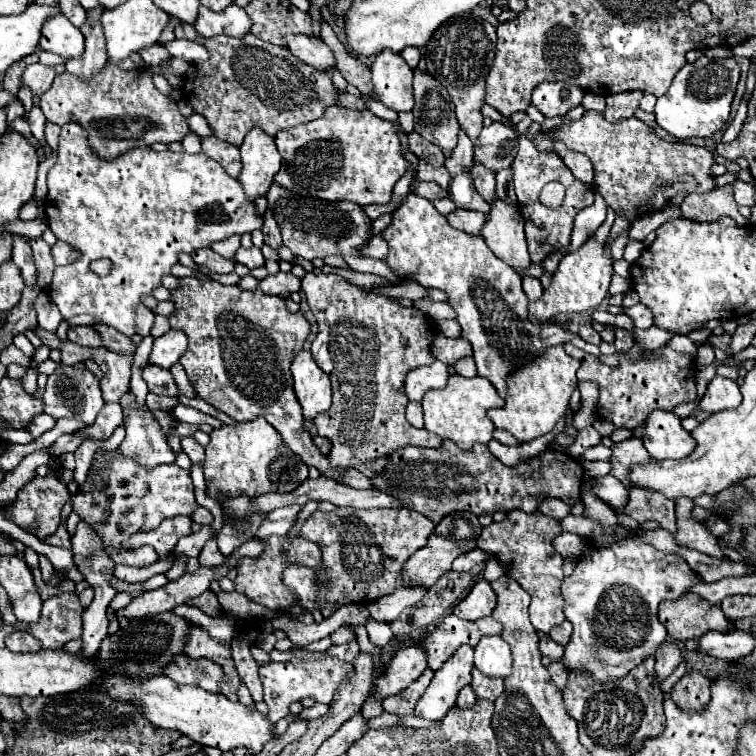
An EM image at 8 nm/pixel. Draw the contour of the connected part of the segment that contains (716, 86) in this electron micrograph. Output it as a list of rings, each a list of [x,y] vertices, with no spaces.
[[[702,56],[694,64],[686,64],[674,76],[670,90],[658,98],[654,108],[656,124],[678,140],[686,140],[692,136],[712,136],[728,122],[738,76],[740,68],[734,58],[712,60],[708,56]]]

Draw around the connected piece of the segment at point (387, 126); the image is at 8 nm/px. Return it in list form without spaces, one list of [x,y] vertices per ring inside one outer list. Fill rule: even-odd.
[[[330,106],[322,118],[278,132],[276,146],[282,154],[282,168],[274,178],[276,184],[298,196],[312,196],[322,200],[352,200],[360,206],[388,204],[394,184],[406,174],[410,166],[410,162],[402,154],[394,124],[374,116],[370,110],[358,112],[342,106]]]

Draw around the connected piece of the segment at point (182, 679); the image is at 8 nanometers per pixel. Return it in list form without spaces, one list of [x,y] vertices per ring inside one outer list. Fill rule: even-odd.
[[[186,654],[174,656],[164,674],[178,684],[200,686],[214,694],[220,694],[220,682],[224,680],[224,668],[220,664],[214,664],[210,658],[194,660]]]

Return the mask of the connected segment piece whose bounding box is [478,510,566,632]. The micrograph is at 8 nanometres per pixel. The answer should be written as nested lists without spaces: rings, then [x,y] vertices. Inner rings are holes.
[[[512,510],[502,522],[492,522],[490,526],[482,528],[482,534],[478,538],[478,548],[496,554],[498,562],[502,566],[508,566],[508,574],[518,580],[518,584],[532,596],[530,622],[538,632],[550,630],[552,626],[562,624],[566,620],[564,600],[560,592],[560,584],[564,578],[564,558],[552,546],[558,534],[562,534],[562,526],[558,520],[544,516],[542,512],[526,514],[520,510]]]

